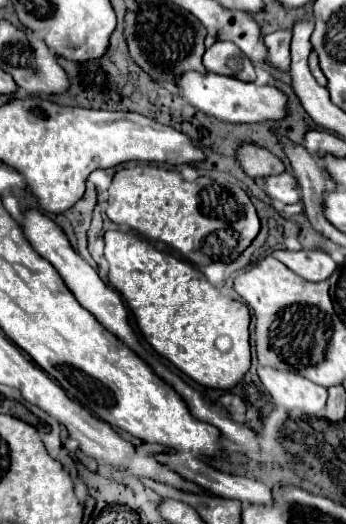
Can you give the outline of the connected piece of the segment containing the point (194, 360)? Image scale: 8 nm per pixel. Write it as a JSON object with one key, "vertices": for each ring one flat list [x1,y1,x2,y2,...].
{"vertices":[[106,231,104,255,110,265,108,281,122,295,122,299,132,309,138,329,152,349,174,363,182,373,204,387,212,389,232,389,250,369,250,311,242,301,224,297,214,285,208,283,204,273,190,265,188,261,176,259,170,253,158,251,152,243,140,239,134,233]]}

